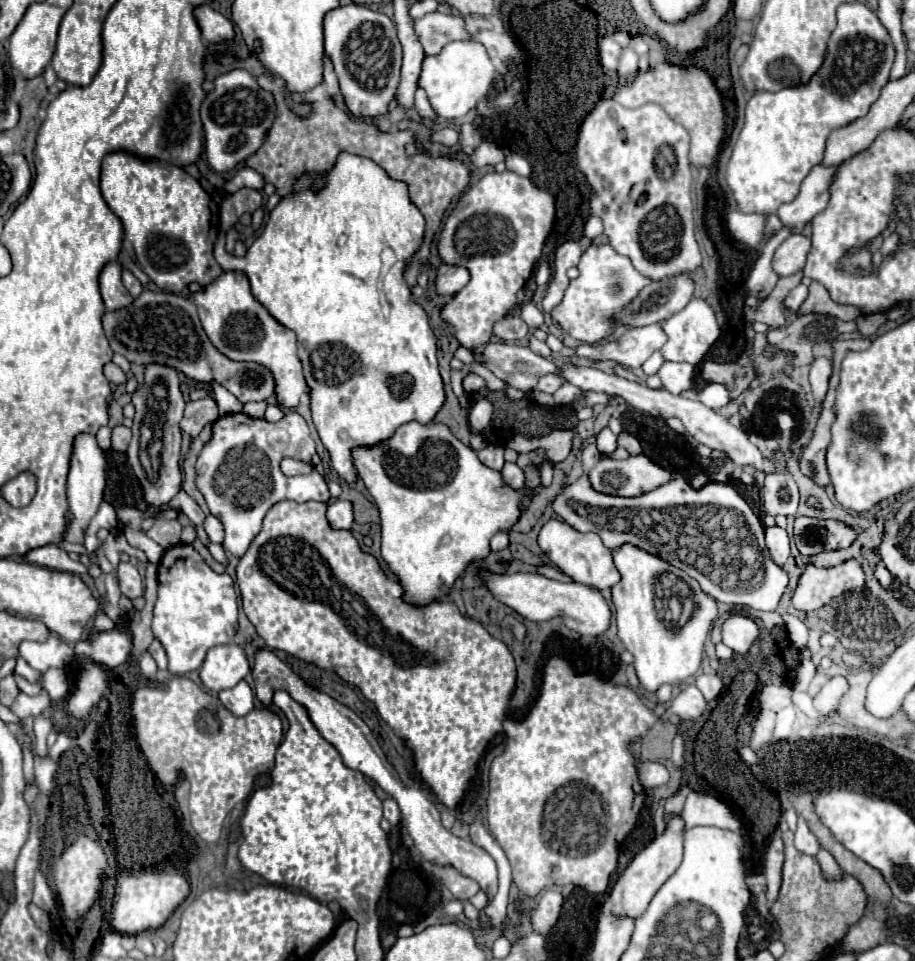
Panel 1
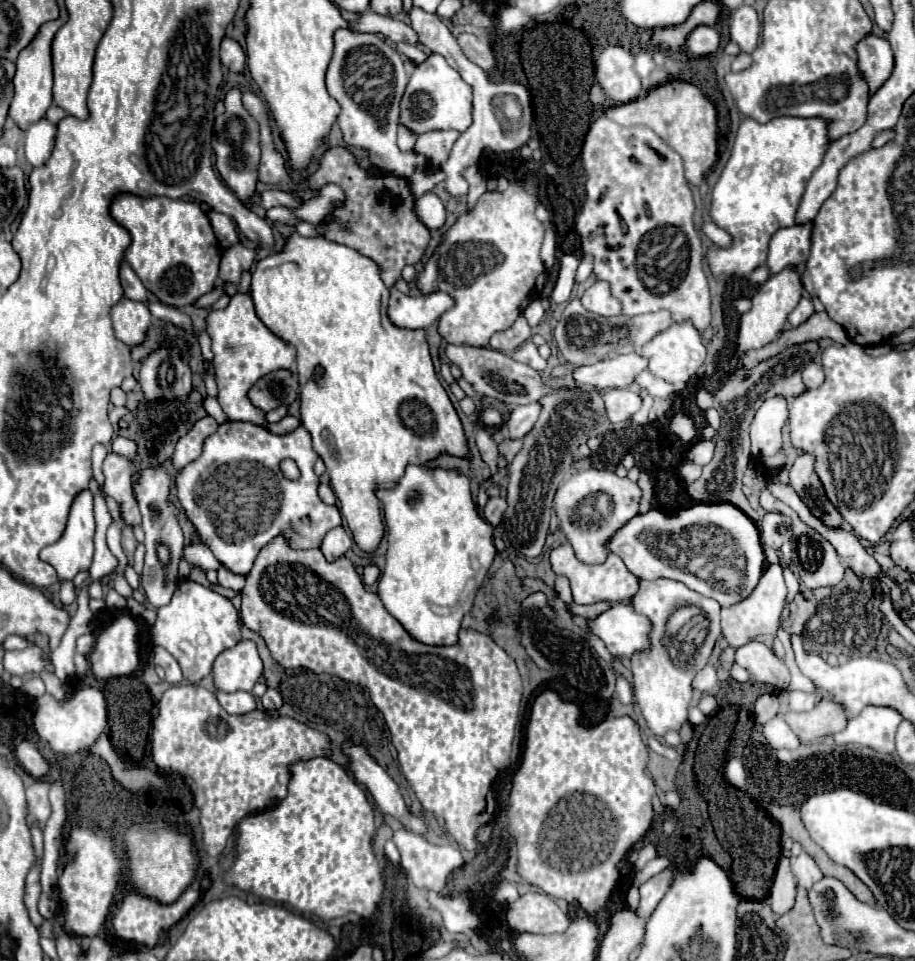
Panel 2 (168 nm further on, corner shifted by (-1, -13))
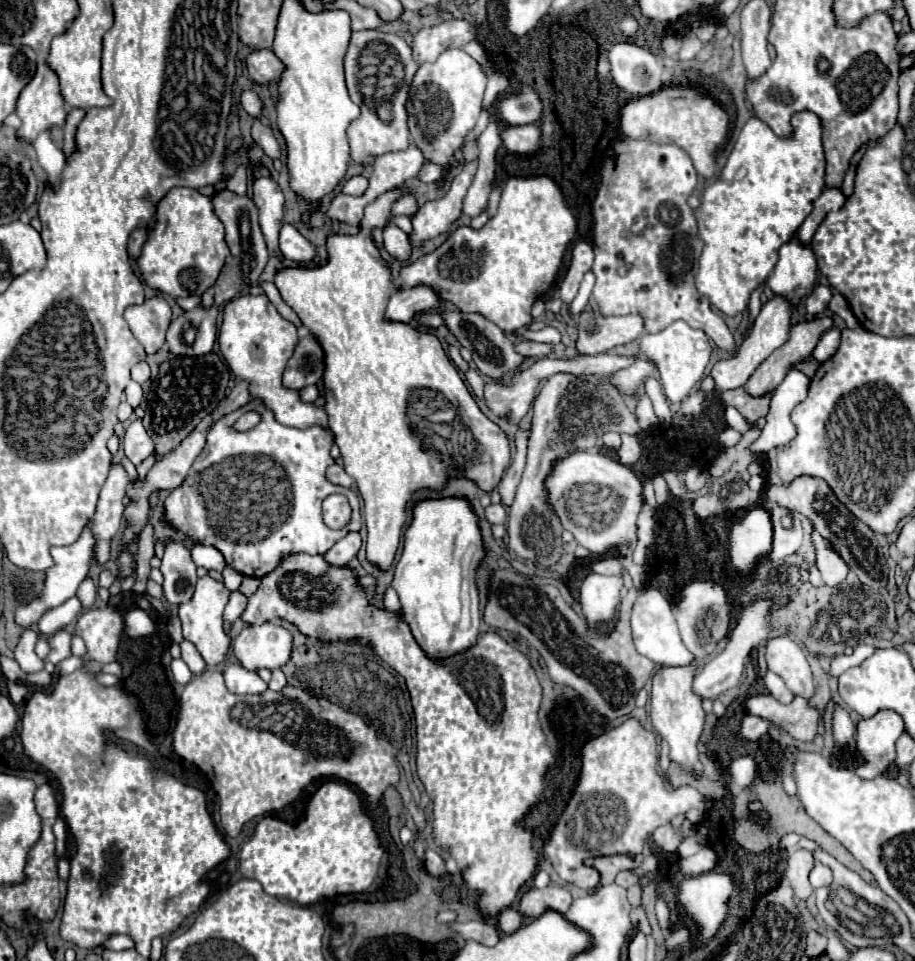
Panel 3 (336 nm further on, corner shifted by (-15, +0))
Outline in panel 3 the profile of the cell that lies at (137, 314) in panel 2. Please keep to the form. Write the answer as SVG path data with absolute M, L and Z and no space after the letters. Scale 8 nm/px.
M149 298L139 306L125 310L125 320L131 326L135 338L143 344L147 354L155 354L165 344L165 332L171 322L171 308L161 298Z

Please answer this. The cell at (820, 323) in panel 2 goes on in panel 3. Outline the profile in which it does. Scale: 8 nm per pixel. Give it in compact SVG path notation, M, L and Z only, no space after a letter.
M831 318L801 322L793 326L789 330L789 340L781 348L777 348L765 362L761 362L759 368L751 374L749 382L745 384L745 392L751 396L765 396L775 392L787 372L797 362L805 362L813 354L821 334L831 326Z

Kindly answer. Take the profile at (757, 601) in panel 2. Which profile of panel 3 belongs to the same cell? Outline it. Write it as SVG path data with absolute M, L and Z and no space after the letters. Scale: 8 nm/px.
M759 600L759 602L753 602L749 608L745 608L741 612L741 620L737 622L737 626L733 628L733 632L729 634L729 642L725 646L725 650L715 656L711 662L707 662L703 666L703 670L695 676L695 682L693 682L693 690L695 694L699 694L701 700L709 698L709 700L715 700L721 692L729 690L729 688L735 688L741 678L743 678L743 668L745 668L745 660L749 656L749 652L759 644L763 642L767 636L769 636L769 620L771 620L771 606L773 602L771 600Z

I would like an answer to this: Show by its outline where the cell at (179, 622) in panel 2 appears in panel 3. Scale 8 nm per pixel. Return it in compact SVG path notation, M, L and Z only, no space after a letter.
M203 576L197 582L193 598L187 604L179 606L179 618L183 622L183 636L185 640L195 644L195 648L201 652L207 666L217 666L225 658L227 648L229 648L229 636L223 632L223 608L229 602L229 594L231 592L221 582L215 582L211 576Z

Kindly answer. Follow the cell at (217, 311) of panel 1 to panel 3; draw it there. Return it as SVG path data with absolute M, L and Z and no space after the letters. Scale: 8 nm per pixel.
M265 294L237 296L223 308L223 324L219 330L221 354L227 360L231 372L239 380L249 382L251 396L263 398L265 404L275 412L275 418L281 424L293 428L309 428L313 424L327 428L327 412L321 406L313 406L299 398L299 390L287 390L281 382L287 360L291 358L295 344L299 340L295 324L281 318L275 306L267 300Z

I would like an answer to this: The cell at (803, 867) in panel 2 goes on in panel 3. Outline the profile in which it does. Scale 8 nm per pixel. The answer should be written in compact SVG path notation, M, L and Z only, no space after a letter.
M817 862L809 878L811 878L811 884L813 884L813 888L821 888L821 886L829 886L833 876L831 876L831 870L829 870L827 866L823 866L821 862Z

